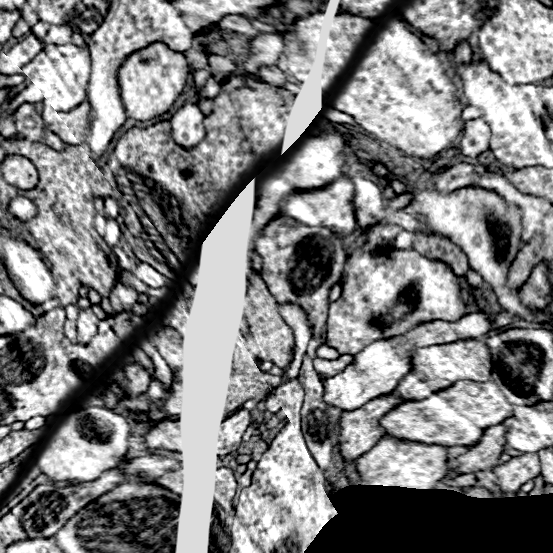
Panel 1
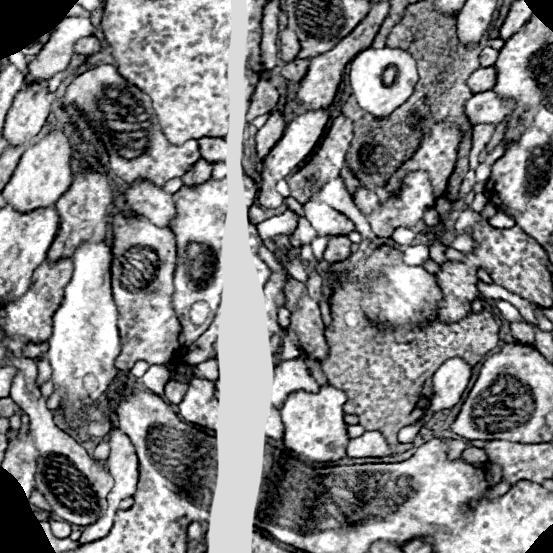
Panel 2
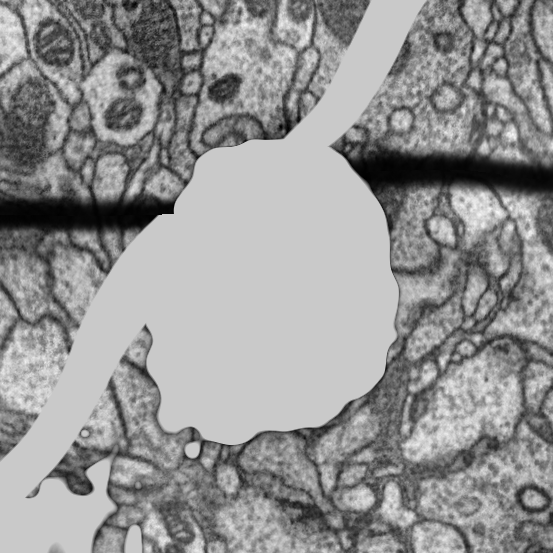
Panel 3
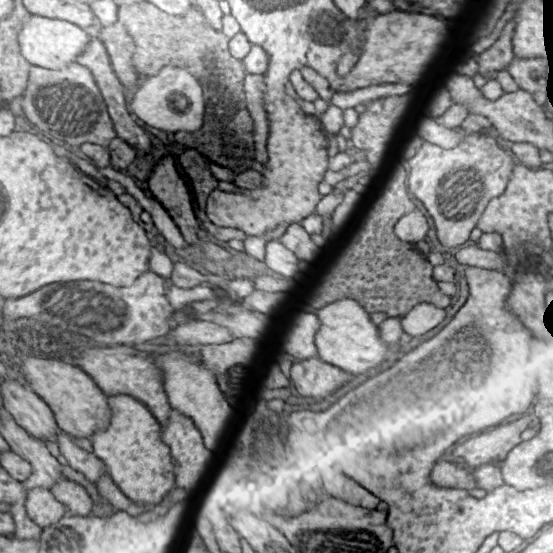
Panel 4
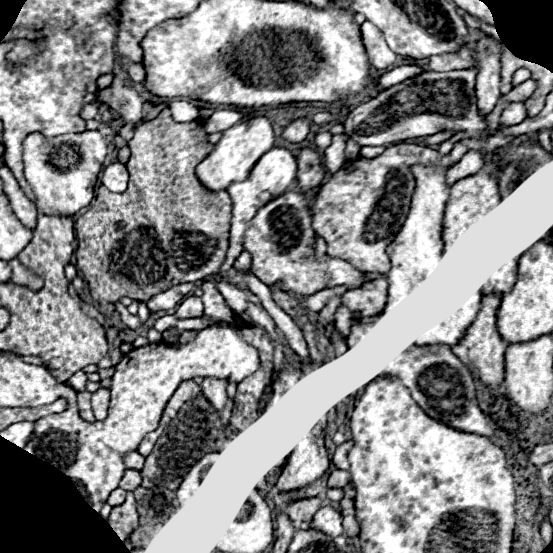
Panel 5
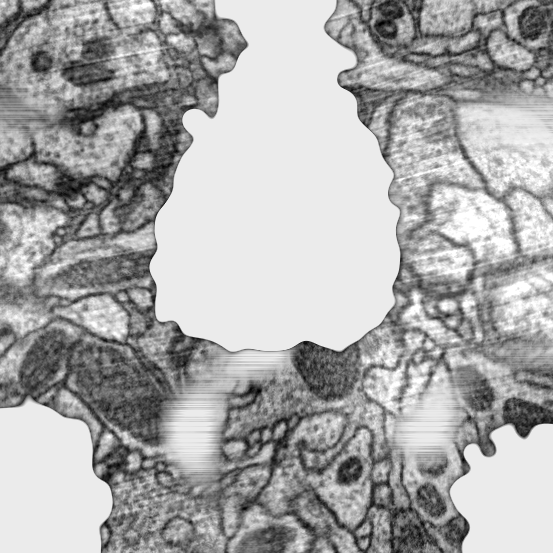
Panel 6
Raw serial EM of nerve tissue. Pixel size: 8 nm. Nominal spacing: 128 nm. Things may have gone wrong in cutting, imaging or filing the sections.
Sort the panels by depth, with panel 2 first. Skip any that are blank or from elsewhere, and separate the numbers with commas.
2, 4, 5, 1, 3, 6

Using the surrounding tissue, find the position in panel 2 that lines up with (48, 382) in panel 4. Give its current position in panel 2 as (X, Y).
(46, 143)

